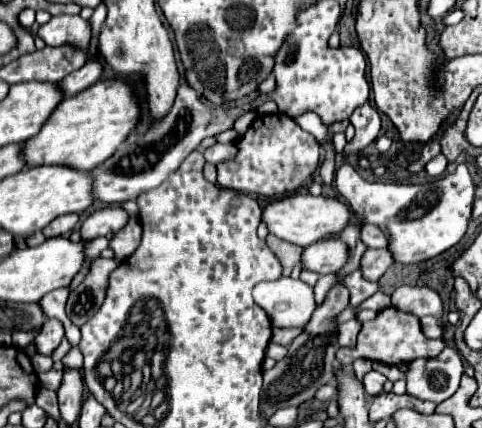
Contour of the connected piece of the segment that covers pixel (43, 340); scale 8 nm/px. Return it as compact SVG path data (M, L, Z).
M49 319L49 321L43 325L41 333L35 337L35 349L37 349L37 353L51 357L53 351L59 347L63 335L65 335L65 331L63 331L61 321Z

